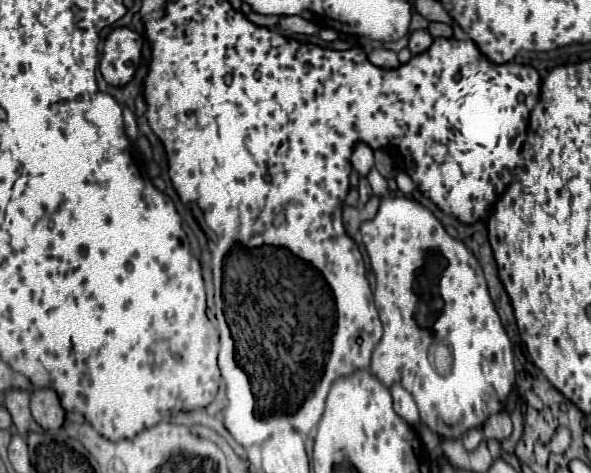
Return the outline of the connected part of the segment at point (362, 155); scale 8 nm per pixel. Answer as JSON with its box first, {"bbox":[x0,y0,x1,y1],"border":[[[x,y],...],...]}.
{"bbox":[351,143,373,177],"border":[[[359,143],[355,149],[353,149],[353,155],[351,155],[351,165],[353,169],[365,177],[369,173],[369,169],[373,167],[373,151],[369,145],[365,143]]]}

